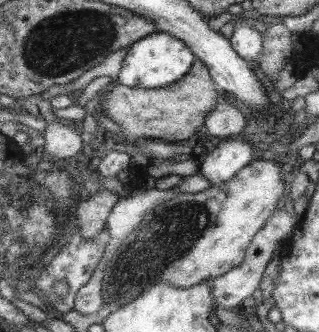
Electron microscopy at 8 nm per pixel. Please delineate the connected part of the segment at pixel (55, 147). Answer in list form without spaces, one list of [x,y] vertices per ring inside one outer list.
[[[38,94],[31,100],[46,123],[46,128],[42,131],[44,144],[40,148],[40,153],[50,160],[73,158],[75,155],[79,155],[83,145],[74,126],[72,124],[65,126],[58,122],[59,118],[52,114],[52,107],[48,99],[42,99]]]

